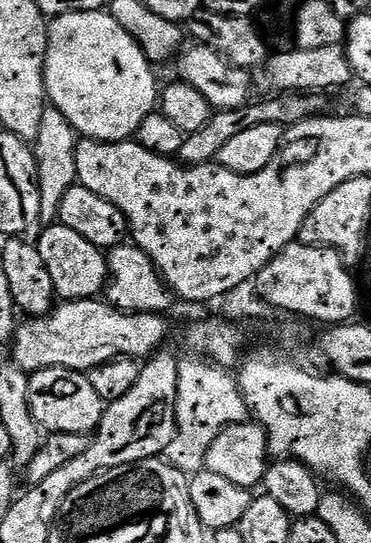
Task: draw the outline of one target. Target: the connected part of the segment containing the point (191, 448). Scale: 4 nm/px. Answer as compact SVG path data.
M208 359L183 361L178 364L178 399L176 400L176 434L170 443L166 460L186 474L200 472L202 455L208 452L210 443L231 425L243 425L249 420L248 405L240 390L239 380L232 377L227 368Z

